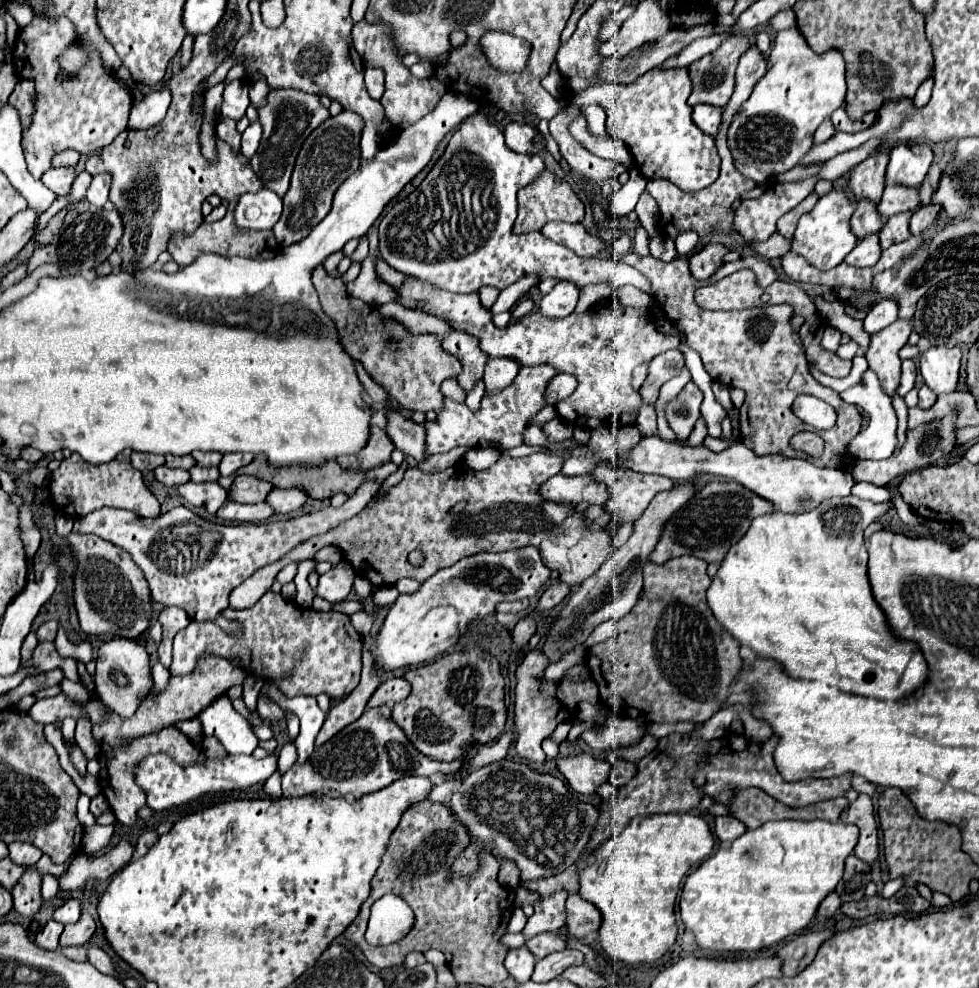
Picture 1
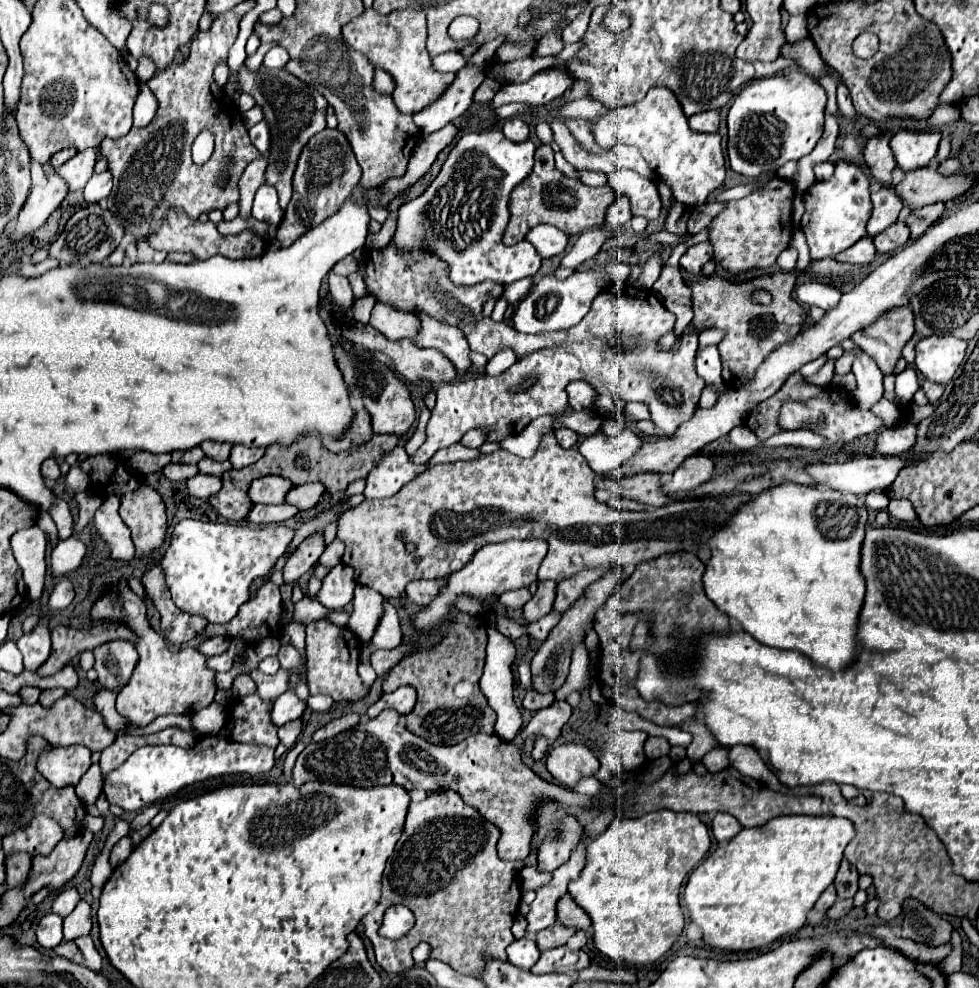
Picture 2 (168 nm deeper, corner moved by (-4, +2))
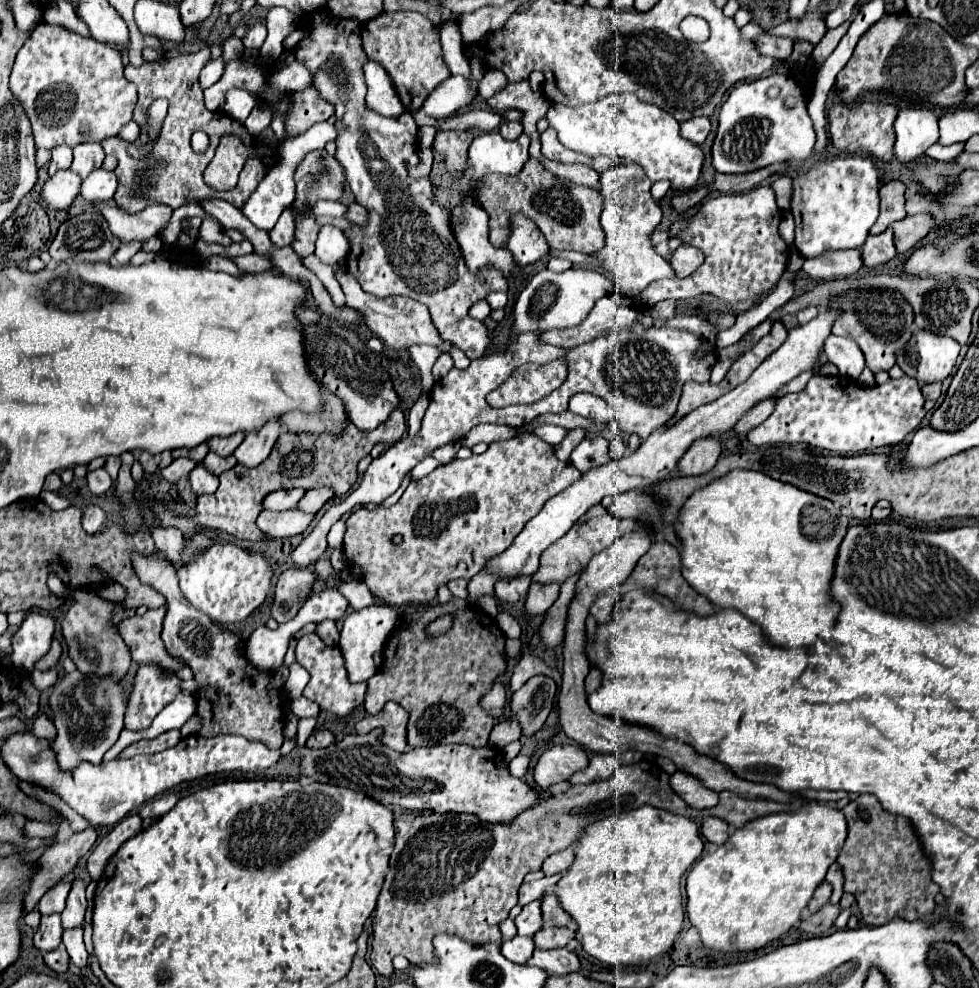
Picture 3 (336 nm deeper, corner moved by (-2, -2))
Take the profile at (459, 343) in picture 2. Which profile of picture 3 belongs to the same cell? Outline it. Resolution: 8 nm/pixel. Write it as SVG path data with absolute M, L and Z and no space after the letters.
M334 271L334 277L336 281L340 283L344 295L346 295L346 303L348 307L356 309L364 323L370 327L370 331L384 341L386 347L390 349L406 349L410 345L420 345L420 343L430 343L430 345L436 345L440 349L444 349L446 353L450 353L450 345L444 343L438 335L438 331L434 331L434 325L432 325L432 319L430 319L430 313L428 313L428 307L414 301L414 299L406 299L406 297L374 297L366 291L362 291L360 283L350 275L350 273L342 273L342 271Z

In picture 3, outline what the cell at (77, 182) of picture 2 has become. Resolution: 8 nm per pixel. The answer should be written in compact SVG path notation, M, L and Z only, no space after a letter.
M80 143L74 147L72 171L78 171L82 177L90 175L104 161L104 149L100 143Z

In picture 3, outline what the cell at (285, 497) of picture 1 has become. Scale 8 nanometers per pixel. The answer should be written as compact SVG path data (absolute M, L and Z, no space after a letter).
M330 487L310 489L310 491L302 497L302 501L298 503L298 509L316 515L316 513L322 509L322 505L324 505L328 499L332 499L332 497L334 497L334 491L330 491Z

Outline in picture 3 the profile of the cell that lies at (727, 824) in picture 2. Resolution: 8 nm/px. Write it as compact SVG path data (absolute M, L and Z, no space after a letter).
M708 817L702 823L702 835L714 845L722 845L728 839L728 831L730 831L728 823L724 819L718 819L718 817Z

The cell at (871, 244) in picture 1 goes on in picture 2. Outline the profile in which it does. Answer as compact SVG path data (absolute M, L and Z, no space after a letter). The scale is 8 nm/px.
M864 237L860 239L860 243L856 243L856 247L848 247L848 251L842 251L840 255L836 255L836 259L846 261L846 263L872 263L876 257L876 247L872 237Z

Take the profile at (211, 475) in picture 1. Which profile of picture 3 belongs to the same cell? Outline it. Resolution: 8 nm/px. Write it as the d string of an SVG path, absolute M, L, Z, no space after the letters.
M210 451L210 453L206 455L204 463L206 463L206 469L208 469L208 471L212 471L214 475L220 475L222 471L234 467L234 465L236 465L236 459L234 459L234 455L230 455L230 457L220 457L220 455L216 455L216 453Z

